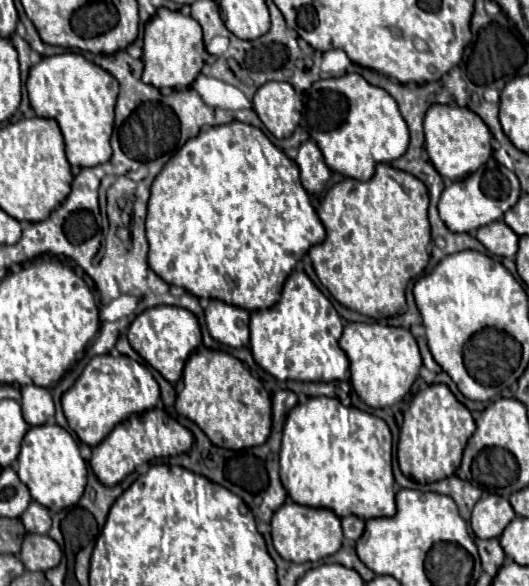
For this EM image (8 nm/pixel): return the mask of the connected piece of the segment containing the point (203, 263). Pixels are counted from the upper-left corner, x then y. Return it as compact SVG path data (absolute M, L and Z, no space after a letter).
M231 122L231 124L223 124L223 126L205 128L199 132L199 136L185 142L185 146L165 164L165 168L159 172L159 176L153 182L145 229L147 240L149 240L149 266L157 276L161 276L171 286L185 288L189 294L193 294L197 298L215 298L215 300L245 308L247 312L271 308L279 300L281 288L283 288L287 276L293 272L295 264L309 252L311 246L321 244L325 240L325 228L323 228L315 208L309 202L309 194L301 186L297 164L293 160L289 160L279 148L275 148L271 144L271 140L259 128L243 124L243 122Z

